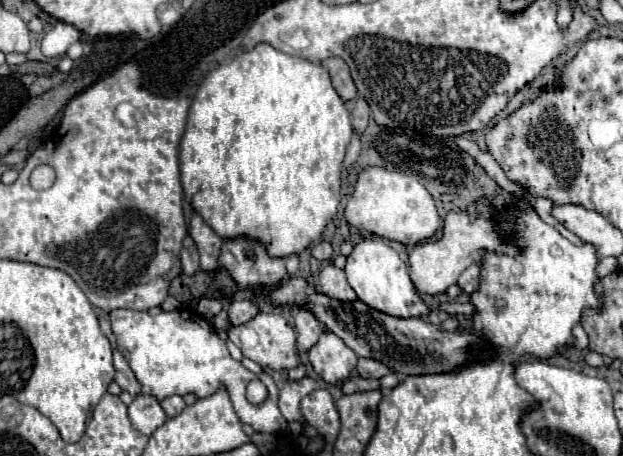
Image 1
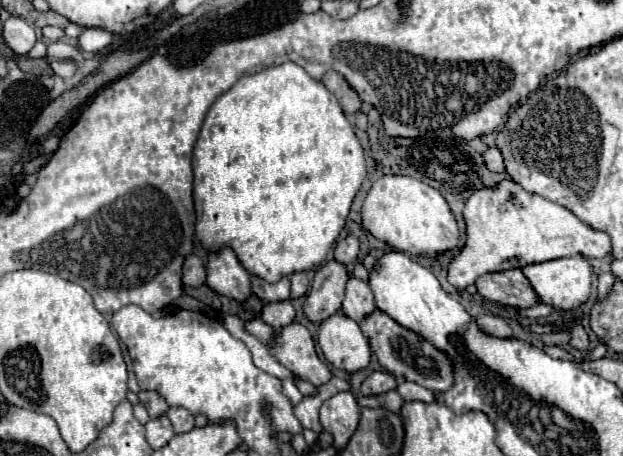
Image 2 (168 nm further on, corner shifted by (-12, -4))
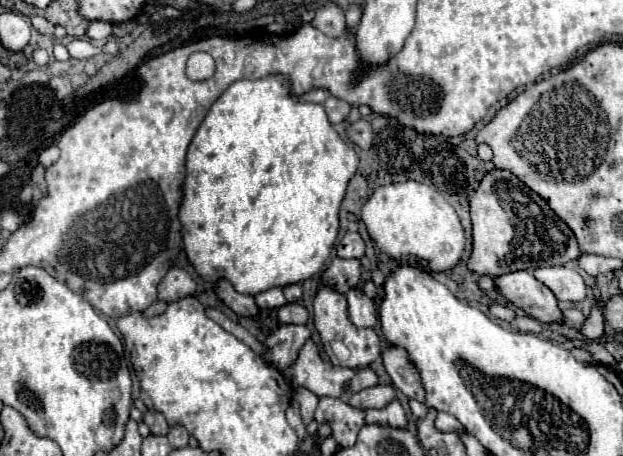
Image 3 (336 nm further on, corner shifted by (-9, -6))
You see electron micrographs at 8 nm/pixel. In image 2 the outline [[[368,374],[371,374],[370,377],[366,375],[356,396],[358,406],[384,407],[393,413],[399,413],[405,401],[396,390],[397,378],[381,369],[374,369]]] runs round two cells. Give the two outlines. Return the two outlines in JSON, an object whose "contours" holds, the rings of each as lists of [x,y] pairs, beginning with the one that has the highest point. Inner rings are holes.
{"contours":[[[[374,369],[368,374],[371,375],[370,377],[366,375],[365,380],[361,384],[359,396],[380,395],[387,393],[387,391],[396,390],[398,380],[392,374],[387,373],[387,371]]],[[[397,390],[387,391],[387,393],[382,393],[380,395],[358,395],[356,398],[360,408],[384,407],[384,409],[393,411],[393,413],[399,413],[402,405],[405,403],[404,399],[400,397]]]]}

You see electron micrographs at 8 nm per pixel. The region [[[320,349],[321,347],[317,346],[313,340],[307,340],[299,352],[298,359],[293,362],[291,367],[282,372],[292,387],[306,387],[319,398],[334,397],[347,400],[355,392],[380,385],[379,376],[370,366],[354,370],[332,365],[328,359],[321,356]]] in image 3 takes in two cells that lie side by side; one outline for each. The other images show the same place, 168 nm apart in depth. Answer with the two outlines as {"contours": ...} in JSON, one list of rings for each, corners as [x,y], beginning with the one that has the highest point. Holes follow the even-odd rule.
{"contours":[[[[307,340],[298,359],[282,375],[292,387],[306,387],[319,398],[342,398],[356,370],[332,365],[321,356],[320,349],[313,340]]],[[[370,366],[360,368],[356,370],[356,375],[346,385],[342,398],[347,400],[351,394],[367,389],[368,387],[375,387],[376,385],[380,385],[380,379],[377,373]]]]}

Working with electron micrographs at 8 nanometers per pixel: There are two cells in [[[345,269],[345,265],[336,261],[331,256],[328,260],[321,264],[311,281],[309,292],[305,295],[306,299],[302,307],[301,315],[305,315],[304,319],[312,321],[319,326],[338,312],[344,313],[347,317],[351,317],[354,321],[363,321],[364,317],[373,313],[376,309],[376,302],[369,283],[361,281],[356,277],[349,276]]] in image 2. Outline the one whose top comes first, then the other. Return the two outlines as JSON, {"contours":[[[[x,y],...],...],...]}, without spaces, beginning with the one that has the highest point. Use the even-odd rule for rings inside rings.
{"contours":[[[[331,256],[315,270],[316,273],[311,281],[309,292],[305,295],[306,299],[302,307],[301,315],[305,315],[304,319],[319,326],[333,314],[341,312],[349,279],[346,270],[344,264]]],[[[349,276],[345,288],[345,296],[341,305],[341,313],[354,321],[363,321],[364,317],[373,313],[376,302],[369,283],[356,277]]]]}

